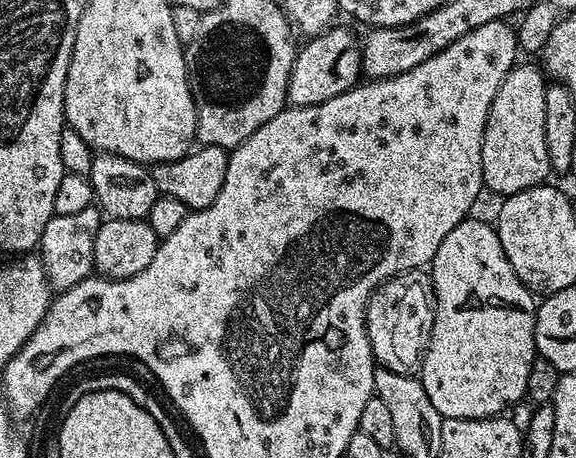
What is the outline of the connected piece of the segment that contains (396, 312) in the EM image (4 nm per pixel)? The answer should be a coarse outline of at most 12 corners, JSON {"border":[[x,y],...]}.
{"border":[[427,272],[370,295],[364,320],[377,366],[415,374],[432,336]]}

